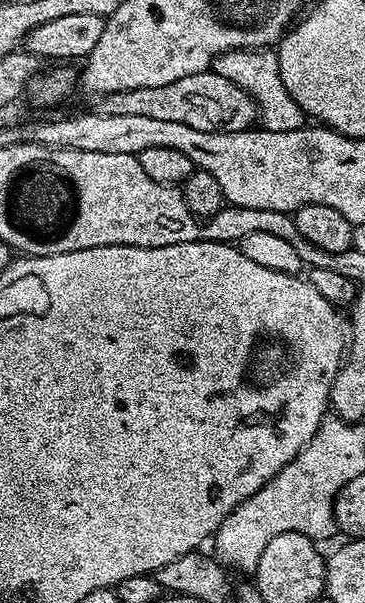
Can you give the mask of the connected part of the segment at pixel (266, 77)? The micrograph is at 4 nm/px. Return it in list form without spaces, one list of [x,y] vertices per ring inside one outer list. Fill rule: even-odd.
[[[234,49],[215,58],[213,71],[217,75],[229,79],[229,83],[235,83],[237,87],[241,87],[241,91],[245,91],[255,100],[257,121],[262,128],[269,131],[304,128],[303,108],[293,99],[293,95],[289,95],[289,91],[281,79],[279,58],[274,52],[258,49]]]

